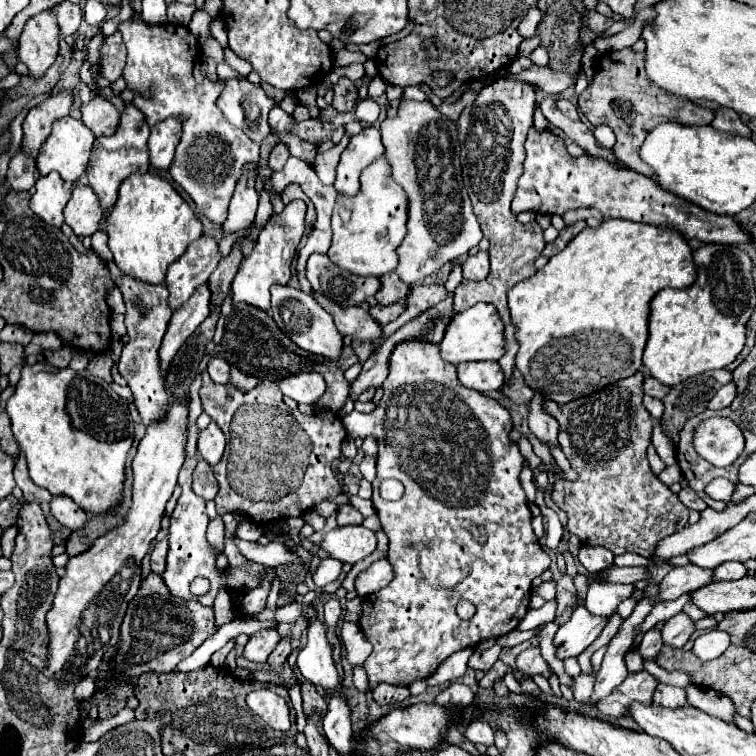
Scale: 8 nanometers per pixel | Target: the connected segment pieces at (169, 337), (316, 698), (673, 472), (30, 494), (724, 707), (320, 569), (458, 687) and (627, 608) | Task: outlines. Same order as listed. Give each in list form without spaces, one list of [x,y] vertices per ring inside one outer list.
[[[207,284],[199,286],[193,292],[193,296],[189,298],[189,302],[171,316],[167,334],[163,338],[163,346],[159,348],[159,358],[161,358],[163,370],[167,370],[175,352],[195,332],[195,328],[209,316],[209,296],[211,296],[211,292],[209,292]]]
[[[297,665],[295,666],[295,674],[297,682],[299,682],[299,688],[301,688],[305,714],[309,716],[309,712],[311,712],[311,710],[317,710],[317,708],[325,714],[325,710],[327,710],[327,700],[317,692],[317,688],[315,688],[311,682],[307,682],[307,680],[302,676]]]
[[[673,464],[673,466],[667,466],[667,470],[659,476],[667,486],[671,486],[671,484],[675,484],[675,482],[681,482],[681,478],[683,478],[683,474],[679,472],[679,466],[677,464]]]
[[[21,454],[19,460],[15,462],[15,482],[17,482],[17,486],[23,490],[23,498],[25,498],[25,500],[41,500],[41,502],[49,502],[49,500],[51,500],[51,492],[39,488],[39,486],[27,476],[27,462],[23,460],[23,454]]]
[[[689,686],[687,690],[687,704],[691,704],[693,708],[703,710],[705,714],[717,716],[723,722],[731,722],[733,724],[733,712],[735,706],[727,696],[721,696],[713,690],[703,690],[699,686]]]
[[[327,558],[327,560],[321,560],[319,566],[311,572],[311,578],[313,578],[315,586],[325,588],[333,580],[337,580],[339,572],[341,572],[341,562],[339,560],[333,560],[333,558]]]
[[[461,682],[449,684],[449,686],[447,686],[443,692],[439,692],[437,698],[435,698],[435,702],[441,704],[441,706],[455,704],[455,706],[459,706],[459,708],[469,706],[473,700],[475,700],[475,692],[473,692],[469,686],[461,684]]]
[[[635,588],[635,590],[633,590],[633,594],[631,594],[629,598],[625,598],[625,600],[619,604],[617,612],[619,612],[623,618],[627,618],[627,616],[633,612],[635,604],[637,604],[641,598],[643,598],[643,592],[641,592],[641,588]]]

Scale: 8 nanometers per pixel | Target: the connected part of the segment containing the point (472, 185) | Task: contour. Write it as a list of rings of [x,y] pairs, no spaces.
[[[499,78],[493,84],[485,86],[477,100],[473,102],[473,106],[467,106],[461,116],[459,116],[459,140],[461,140],[461,166],[463,166],[463,180],[467,184],[469,190],[469,198],[473,204],[473,212],[481,224],[483,236],[489,238],[491,246],[489,246],[489,256],[491,256],[491,272],[487,276],[485,282],[476,282],[465,280],[455,288],[455,302],[453,308],[455,312],[463,312],[469,306],[475,306],[477,302],[489,302],[497,308],[497,312],[501,314],[503,326],[505,326],[505,354],[499,360],[499,366],[505,372],[505,386],[509,386],[511,378],[513,378],[513,370],[515,370],[515,354],[519,344],[515,342],[515,326],[509,318],[509,308],[507,308],[507,292],[521,282],[523,278],[529,278],[535,272],[533,262],[541,256],[543,248],[545,248],[544,231],[537,222],[529,222],[529,224],[519,224],[515,214],[511,212],[511,200],[513,194],[517,190],[517,178],[523,172],[523,160],[525,160],[525,138],[527,138],[527,130],[533,126],[533,108],[535,108],[535,90],[529,82],[519,82],[513,78]]]

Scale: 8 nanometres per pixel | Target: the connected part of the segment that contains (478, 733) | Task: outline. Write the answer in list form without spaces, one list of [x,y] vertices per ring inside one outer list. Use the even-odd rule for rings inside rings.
[[[483,720],[471,722],[465,728],[465,736],[473,742],[473,744],[485,744],[485,746],[493,746],[495,744],[495,732],[489,724],[485,724]]]

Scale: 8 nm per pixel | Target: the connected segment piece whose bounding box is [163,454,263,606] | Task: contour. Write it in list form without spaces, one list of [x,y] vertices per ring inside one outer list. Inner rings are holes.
[[[185,454],[185,462],[183,468],[179,472],[179,486],[181,486],[181,496],[177,500],[177,506],[171,514],[171,526],[169,526],[169,554],[167,554],[167,568],[163,572],[163,580],[167,584],[167,588],[171,590],[173,596],[179,596],[183,600],[199,600],[205,606],[211,606],[219,588],[227,586],[227,588],[237,588],[237,590],[251,590],[259,584],[259,578],[263,574],[263,566],[261,564],[245,564],[241,568],[231,568],[231,574],[219,574],[215,568],[215,550],[209,546],[207,538],[205,538],[205,530],[209,524],[207,512],[205,512],[205,500],[199,498],[193,490],[191,490],[191,472],[199,462],[199,454],[189,456]],[[203,576],[209,580],[209,592],[201,594],[199,598],[195,594],[191,594],[189,586],[193,582],[193,578]]]

